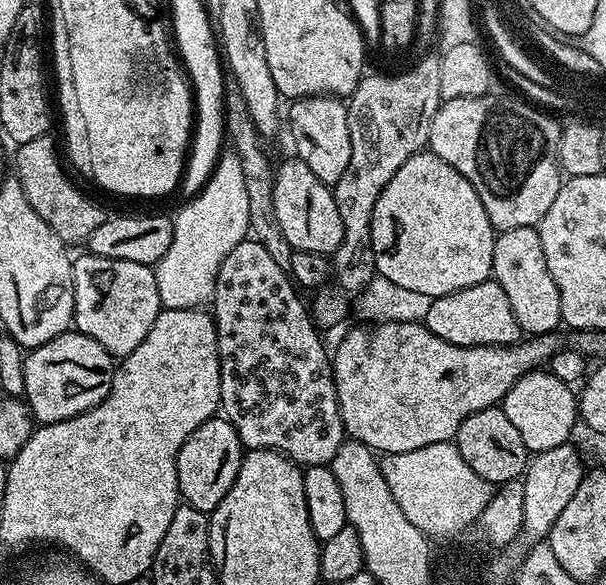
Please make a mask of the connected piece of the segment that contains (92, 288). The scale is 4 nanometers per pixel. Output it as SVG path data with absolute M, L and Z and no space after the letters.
M90 254L73 260L74 327L101 345L113 358L128 356L149 334L161 310L152 265Z

